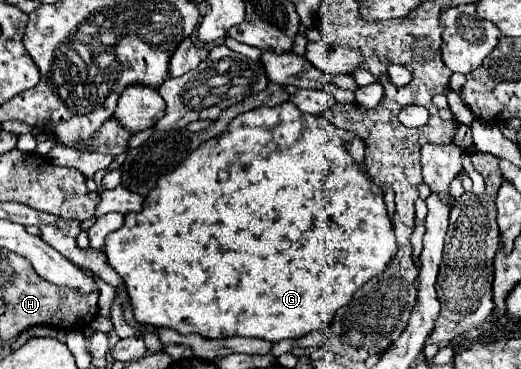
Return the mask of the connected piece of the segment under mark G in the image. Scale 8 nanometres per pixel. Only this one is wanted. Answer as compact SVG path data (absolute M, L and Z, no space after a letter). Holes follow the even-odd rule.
M285 101L275 107L257 107L237 115L227 131L221 137L209 139L199 145L177 169L169 171L157 181L157 187L143 201L141 213L125 215L125 223L121 229L113 231L105 239L105 251L109 265L123 277L133 315L139 323L153 325L157 329L167 327L175 329L181 335L201 335L205 339L227 339L227 337L257 337L265 341L281 341L281 339L299 339L311 331L327 329L335 317L335 313L349 303L353 293L361 289L369 279L381 275L389 261L397 251L391 219L387 215L383 203L383 189L375 187L365 165L363 165L363 141L353 133L333 127L321 115L305 115L293 107L291 101ZM225 169L229 171L227 181L219 181L217 173Z

